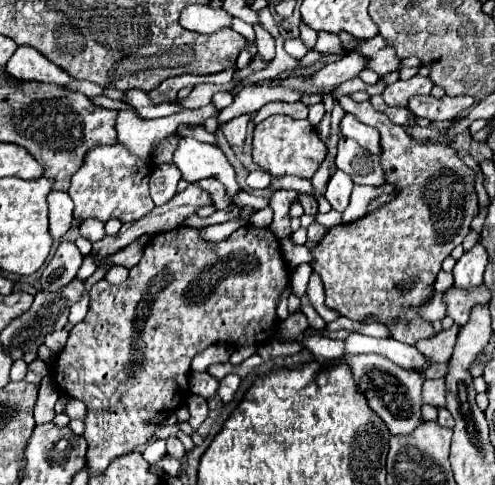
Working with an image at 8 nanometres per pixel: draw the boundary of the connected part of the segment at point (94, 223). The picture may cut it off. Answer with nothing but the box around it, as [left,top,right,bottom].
[80,220,104,242]

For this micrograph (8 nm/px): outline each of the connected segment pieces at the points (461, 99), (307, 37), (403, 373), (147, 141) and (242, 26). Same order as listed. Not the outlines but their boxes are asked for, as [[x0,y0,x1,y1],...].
[[408,96,474,122],[300,21,317,50],[340,354,424,436],[114,104,218,158],[232,18,255,44]]

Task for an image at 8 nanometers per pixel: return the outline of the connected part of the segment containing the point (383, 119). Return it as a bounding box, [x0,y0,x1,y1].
[312,96,478,346]

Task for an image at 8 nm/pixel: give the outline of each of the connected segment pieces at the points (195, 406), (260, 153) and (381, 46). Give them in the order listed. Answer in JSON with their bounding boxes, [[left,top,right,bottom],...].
[[188,396,208,432],[252,114,326,180],[356,34,402,76]]

